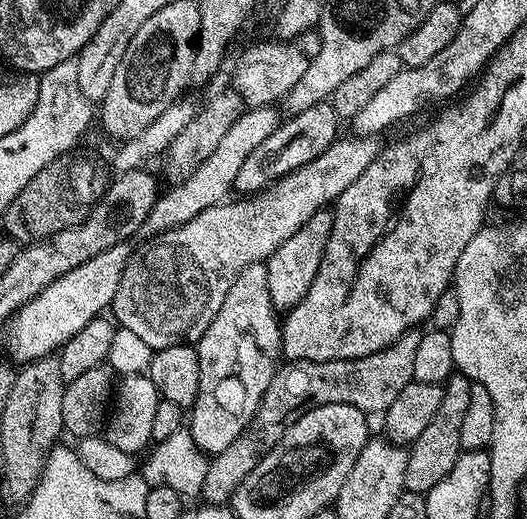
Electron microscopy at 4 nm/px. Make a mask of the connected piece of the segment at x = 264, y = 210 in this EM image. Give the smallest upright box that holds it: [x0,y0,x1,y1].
[113,136,381,351]

